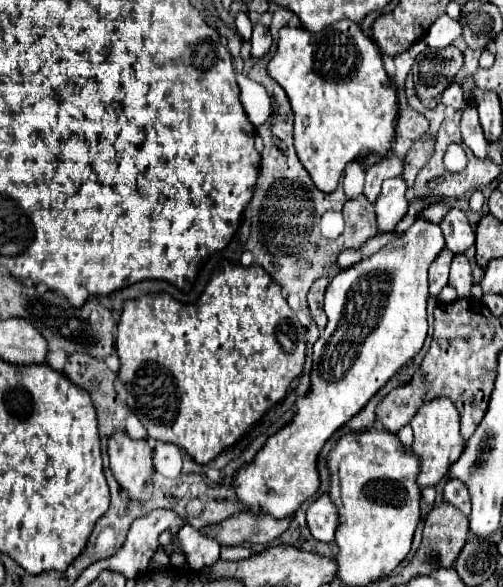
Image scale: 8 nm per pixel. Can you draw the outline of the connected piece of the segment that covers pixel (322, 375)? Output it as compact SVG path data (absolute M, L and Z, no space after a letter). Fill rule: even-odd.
M418 217L412 227L408 227L396 241L384 245L372 257L358 261L356 265L342 269L328 285L324 311L328 315L326 329L320 331L314 343L314 365L312 365L312 391L296 401L296 415L290 425L280 429L268 439L264 449L256 455L254 463L242 467L234 477L234 491L244 503L246 511L258 515L268 513L274 517L290 517L296 509L312 497L320 487L318 477L318 455L324 443L346 425L376 393L382 389L390 377L408 363L426 341L426 299L428 299L428 267L444 249L444 237L440 225Z

